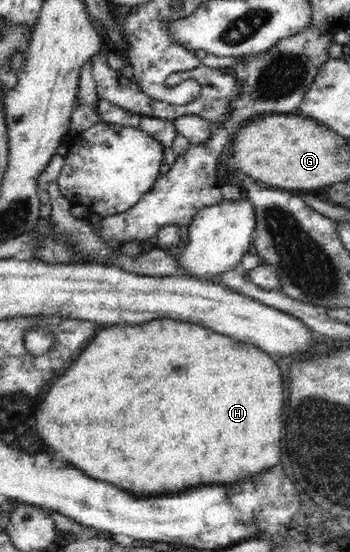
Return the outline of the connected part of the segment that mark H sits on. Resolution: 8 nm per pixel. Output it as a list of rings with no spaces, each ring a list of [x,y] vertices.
[[[157,317],[144,324],[109,325],[96,331],[93,338],[71,362],[66,370],[53,380],[46,399],[34,414],[33,431],[40,440],[57,452],[60,458],[79,468],[86,476],[94,480],[104,480],[115,484],[116,488],[139,493],[140,497],[156,497],[157,493],[182,492],[186,488],[196,488],[202,484],[236,484],[253,473],[264,472],[280,462],[280,434],[282,422],[280,414],[284,408],[284,378],[280,368],[257,346],[242,344],[220,332],[212,332],[200,324],[191,321],[172,320],[171,317]]]

